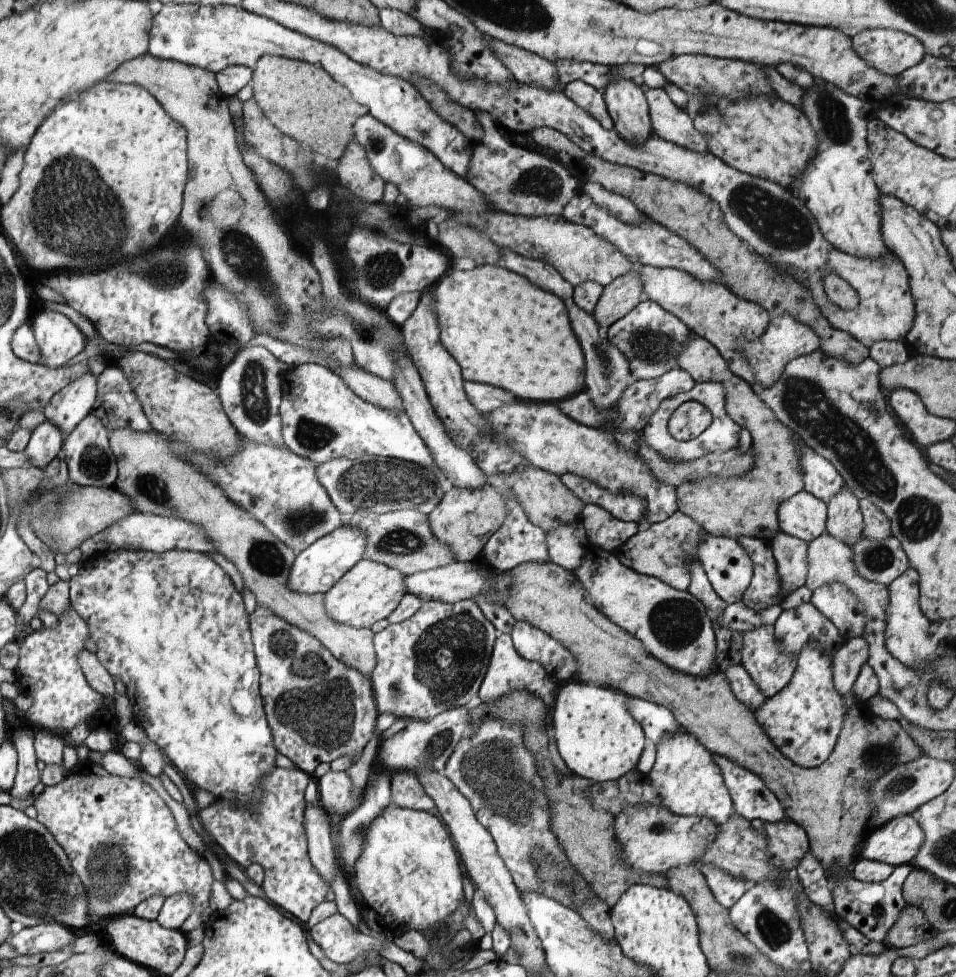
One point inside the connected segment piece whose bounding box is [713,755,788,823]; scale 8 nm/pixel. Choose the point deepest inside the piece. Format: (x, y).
(753, 799)

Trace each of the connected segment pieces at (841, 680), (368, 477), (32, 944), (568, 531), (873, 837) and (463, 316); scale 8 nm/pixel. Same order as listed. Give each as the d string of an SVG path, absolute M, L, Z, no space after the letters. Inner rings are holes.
M864 637L845 641L832 656L833 683L842 695L847 710L856 703L851 694L852 685L858 678L862 666L868 662L869 648Z
M362 455L360 459L350 460L347 458L337 458L331 461L317 465L317 479L321 481L325 489L332 498L332 501L341 511L342 520L346 522L355 512L364 511L365 508L370 508L370 504L378 504L386 500L386 506L390 502L396 502L399 509L414 509L428 515L431 510L434 510L444 496L442 488L440 488L438 474L432 469L424 468L410 461L400 459L391 459L384 457L375 457L370 455Z
M42 923L33 927L24 927L17 934L11 934L8 942L20 955L39 955L53 953L74 940L76 933L63 924Z
M562 525L547 533L546 538L549 560L575 572L582 564L588 544L587 532L583 525Z
M900 815L871 831L866 831L859 857L900 866L912 864L925 839L914 815Z
M477 264L473 269L450 270L444 274L434 287L433 305L437 313L438 324L442 324L442 344L446 344L446 348L450 348L450 352L454 352L454 358L461 365L462 373L466 381L486 382L486 384L494 384L500 388L506 388L508 392L514 392L517 400L526 400L526 402L542 402L560 404L561 400L568 399L569 396L577 395L580 390L585 390L584 386L584 350L581 343L577 339L573 327L568 319L568 311L562 300L543 289L532 284L526 277L520 276L518 273L512 272L510 269L498 265L482 265Z

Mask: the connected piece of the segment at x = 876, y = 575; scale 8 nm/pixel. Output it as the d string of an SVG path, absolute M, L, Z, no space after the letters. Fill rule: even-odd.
M894 535L881 541L862 538L851 550L858 574L886 586L909 567L902 543Z

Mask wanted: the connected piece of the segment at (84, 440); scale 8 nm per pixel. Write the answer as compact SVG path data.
M86 415L66 436L62 450L72 482L83 487L112 487L117 482L117 457L109 444L109 430L98 416Z

